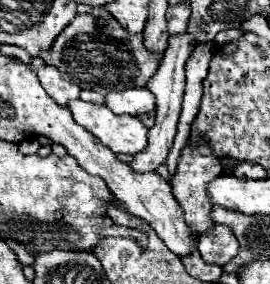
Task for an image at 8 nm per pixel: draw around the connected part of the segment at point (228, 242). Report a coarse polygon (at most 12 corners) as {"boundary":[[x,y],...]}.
{"boundary":[[228,227],[198,237],[206,263],[226,265],[238,253]]}

